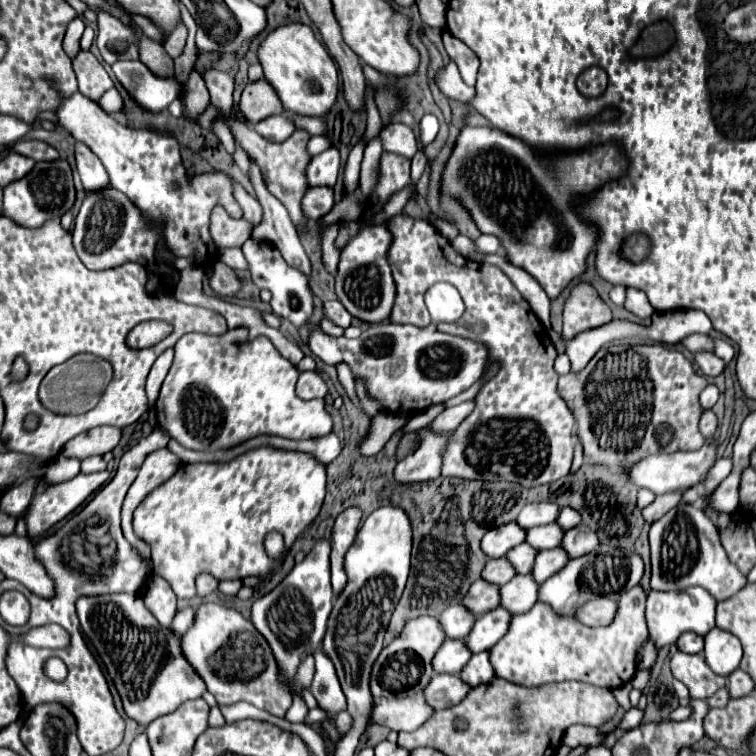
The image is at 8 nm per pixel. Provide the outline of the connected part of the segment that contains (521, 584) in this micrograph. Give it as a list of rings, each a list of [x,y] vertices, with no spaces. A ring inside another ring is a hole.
[[[517,574],[513,580],[501,586],[501,606],[511,614],[521,614],[533,608],[539,600],[539,584],[533,574]]]

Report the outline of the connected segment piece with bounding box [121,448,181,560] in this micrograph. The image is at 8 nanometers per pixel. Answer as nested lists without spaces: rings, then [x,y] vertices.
[[[161,448],[157,452],[151,452],[141,470],[139,470],[139,476],[135,478],[135,482],[131,484],[127,496],[125,496],[125,502],[123,502],[123,510],[121,510],[121,528],[123,528],[123,536],[129,540],[129,542],[137,542],[137,552],[141,558],[149,558],[149,548],[143,540],[139,540],[133,530],[131,530],[131,516],[133,516],[133,510],[139,506],[139,502],[153,490],[157,488],[159,484],[163,484],[163,480],[171,478],[175,474],[175,468],[179,468],[181,460],[169,452],[167,448]]]

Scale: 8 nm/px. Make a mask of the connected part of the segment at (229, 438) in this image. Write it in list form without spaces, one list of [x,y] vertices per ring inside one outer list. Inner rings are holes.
[[[241,326],[241,328],[233,328],[233,330],[227,330],[225,334],[219,334],[219,336],[213,336],[213,334],[201,334],[201,332],[191,332],[191,334],[185,334],[179,338],[179,342],[175,344],[175,360],[173,360],[173,366],[167,374],[163,385],[161,386],[161,394],[157,398],[157,404],[155,404],[155,412],[157,412],[157,422],[163,430],[169,432],[171,438],[175,438],[181,446],[185,448],[193,448],[193,450],[203,450],[203,448],[231,448],[243,440],[249,440],[257,434],[277,434],[277,436],[287,436],[287,438],[317,438],[317,436],[325,436],[327,432],[331,432],[331,416],[329,412],[325,410],[325,402],[323,400],[301,400],[297,394],[295,394],[295,384],[297,384],[297,368],[287,360],[283,358],[277,348],[271,344],[271,340],[267,336],[257,336],[253,342],[247,342],[247,328]],[[237,342],[243,342],[241,348],[237,348]]]

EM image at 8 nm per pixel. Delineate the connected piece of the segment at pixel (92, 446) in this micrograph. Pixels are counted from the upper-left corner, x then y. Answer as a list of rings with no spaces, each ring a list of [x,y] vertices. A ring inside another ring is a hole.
[[[97,426],[91,428],[73,440],[69,440],[63,448],[63,456],[73,458],[89,458],[89,456],[101,456],[105,452],[111,452],[121,440],[121,430],[115,426]]]

